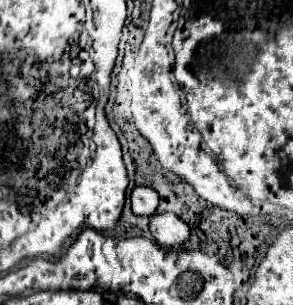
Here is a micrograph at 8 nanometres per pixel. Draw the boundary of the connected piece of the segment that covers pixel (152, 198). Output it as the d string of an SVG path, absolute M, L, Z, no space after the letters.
M135 186L131 192L131 210L139 216L151 216L159 206L159 194L153 188Z

